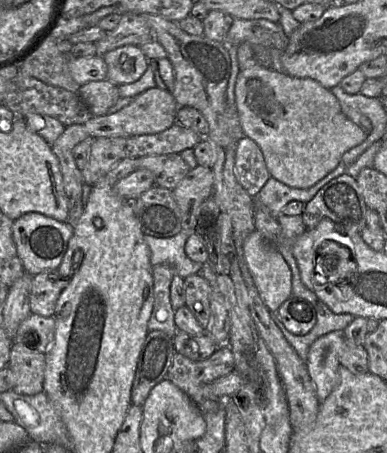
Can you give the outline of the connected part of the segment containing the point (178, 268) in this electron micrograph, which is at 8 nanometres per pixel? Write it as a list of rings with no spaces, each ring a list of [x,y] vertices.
[[[184,230],[172,237],[160,238],[144,234],[143,238],[150,250],[152,266],[168,264],[175,274],[183,279],[199,273],[201,264],[191,260],[185,253],[185,243],[188,236]]]

